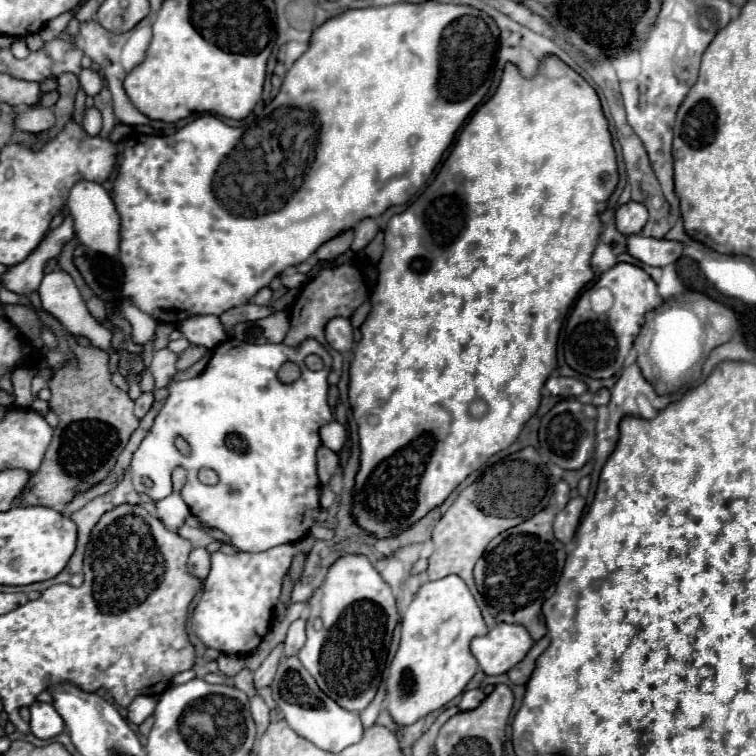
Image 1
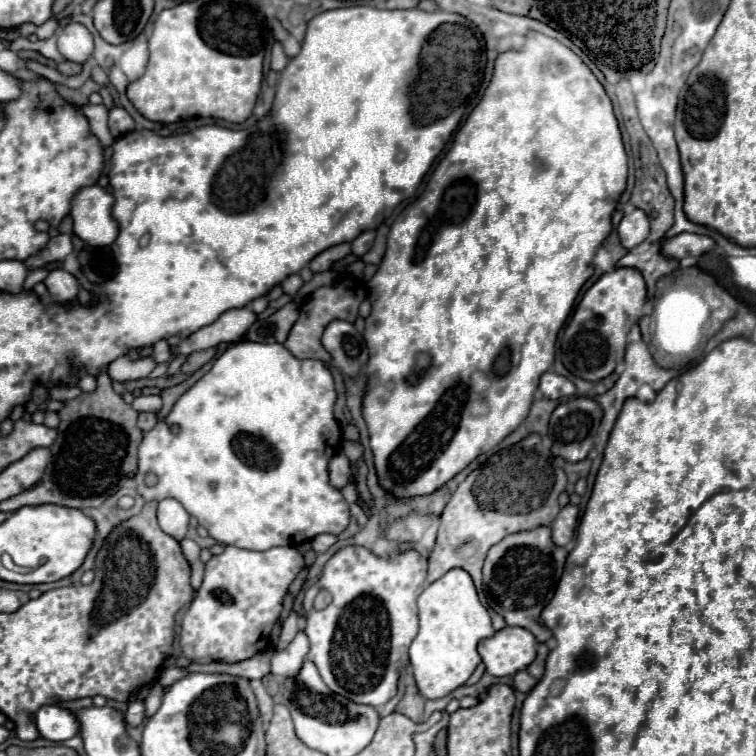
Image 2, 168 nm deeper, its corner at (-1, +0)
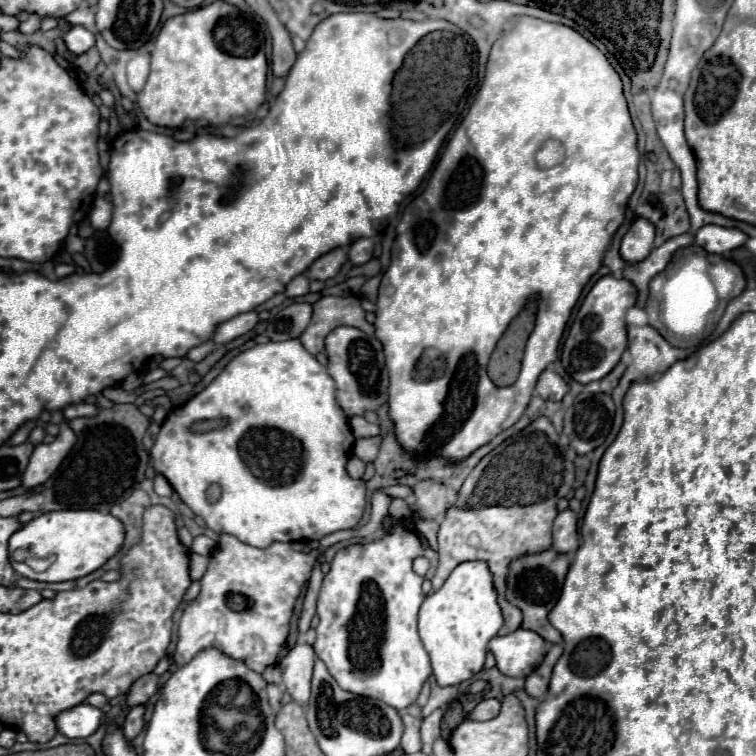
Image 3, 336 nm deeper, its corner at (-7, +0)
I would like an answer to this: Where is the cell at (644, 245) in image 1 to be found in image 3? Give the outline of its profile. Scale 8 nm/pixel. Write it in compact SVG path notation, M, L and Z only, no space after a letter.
M704 225L696 233L696 243L704 247L708 253L726 253L746 243L748 235L736 227L720 227L720 225Z

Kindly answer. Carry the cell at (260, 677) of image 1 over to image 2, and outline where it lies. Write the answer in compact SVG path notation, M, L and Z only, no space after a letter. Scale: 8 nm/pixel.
M290 613L290 617L282 623L282 633L280 633L280 641L278 641L278 645L276 645L276 649L278 651L282 651L282 649L286 649L286 645L294 639L294 635L298 633L298 629L300 629L300 621L298 621L298 615L296 613Z

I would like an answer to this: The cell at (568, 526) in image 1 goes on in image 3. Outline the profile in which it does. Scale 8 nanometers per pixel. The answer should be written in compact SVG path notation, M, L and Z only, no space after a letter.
M566 509L558 513L552 529L552 547L558 553L574 553L578 549L578 525L576 525L576 513Z

